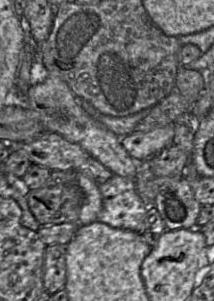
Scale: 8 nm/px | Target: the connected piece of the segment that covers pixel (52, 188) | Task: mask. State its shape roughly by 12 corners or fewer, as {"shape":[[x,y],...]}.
{"shape":[[52,170],[26,195],[41,226],[77,222],[75,170]]}

